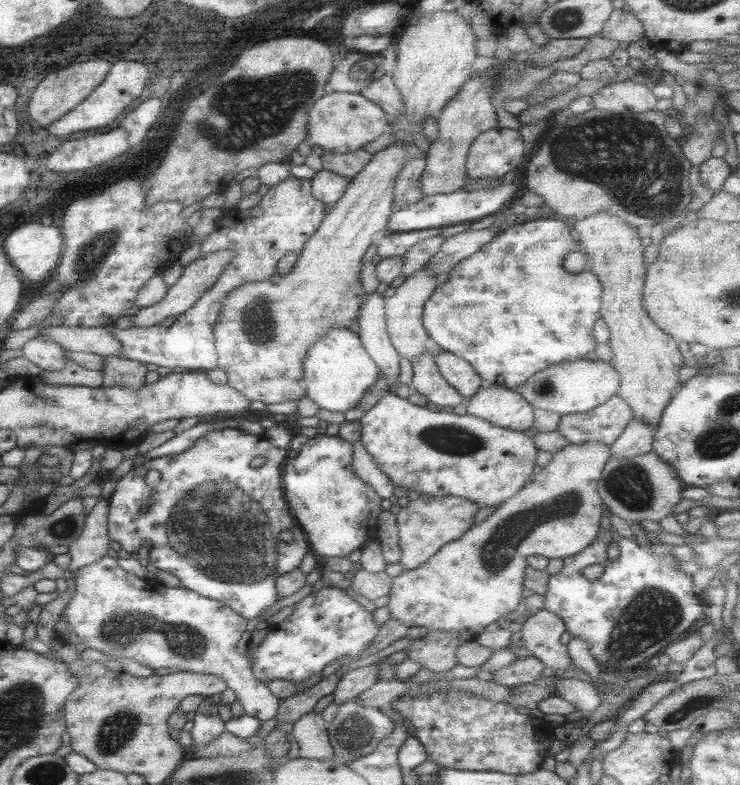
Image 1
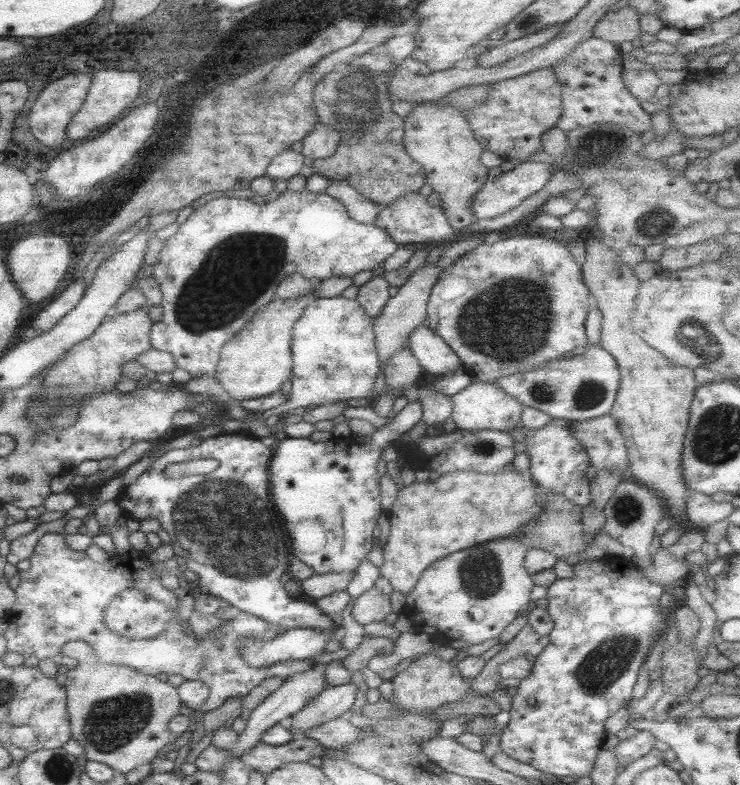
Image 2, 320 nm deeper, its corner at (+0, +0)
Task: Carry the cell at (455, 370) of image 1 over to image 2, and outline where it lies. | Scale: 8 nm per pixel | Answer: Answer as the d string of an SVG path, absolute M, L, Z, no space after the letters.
M424 322L407 337L406 347L424 372L446 376L461 367L458 356Z

